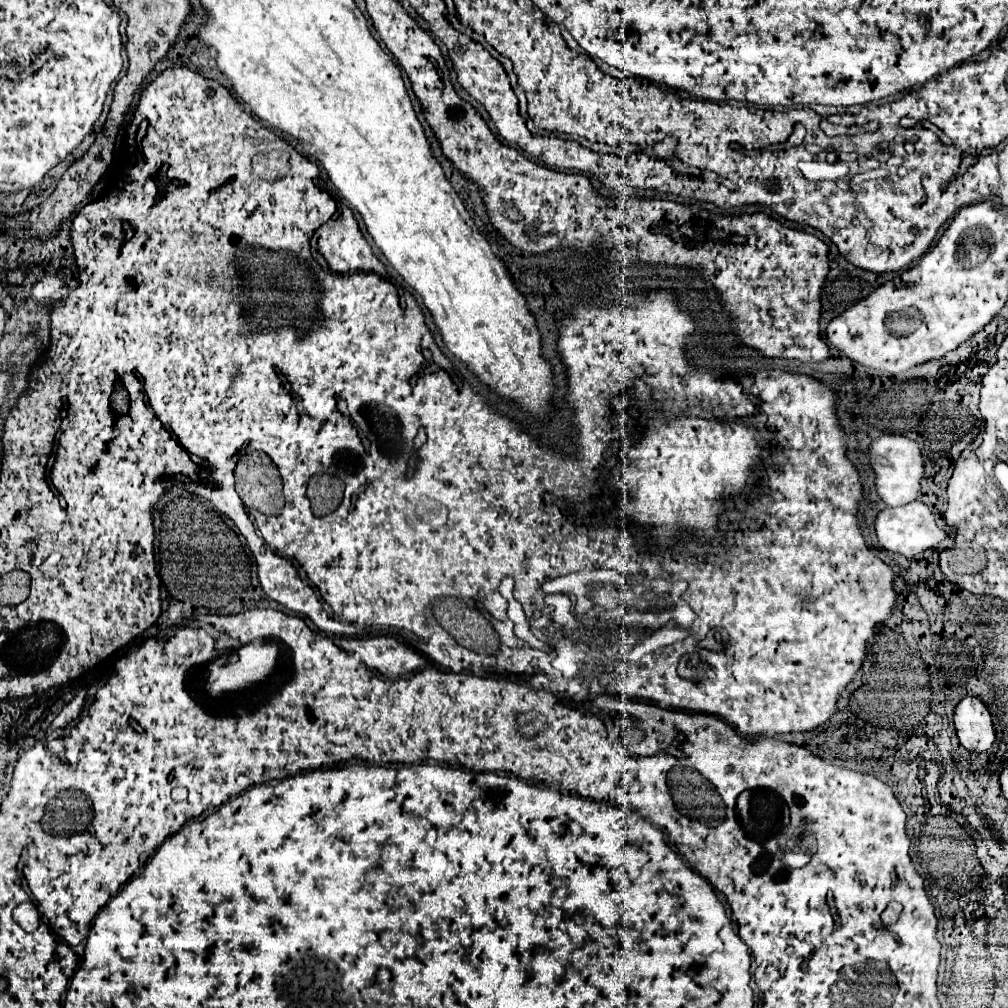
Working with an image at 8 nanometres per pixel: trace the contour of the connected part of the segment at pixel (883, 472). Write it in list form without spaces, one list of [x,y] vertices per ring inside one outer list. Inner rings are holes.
[[[884,434],[870,444],[868,456],[876,476],[878,498],[886,506],[904,506],[916,500],[920,490],[920,480],[924,476],[924,454],[920,452],[920,446],[914,440],[900,434]]]

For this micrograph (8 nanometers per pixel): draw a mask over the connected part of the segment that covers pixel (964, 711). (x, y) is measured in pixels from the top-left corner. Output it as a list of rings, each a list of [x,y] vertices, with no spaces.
[[[966,696],[954,708],[954,728],[960,744],[970,752],[986,752],[996,740],[992,716],[976,696]]]

